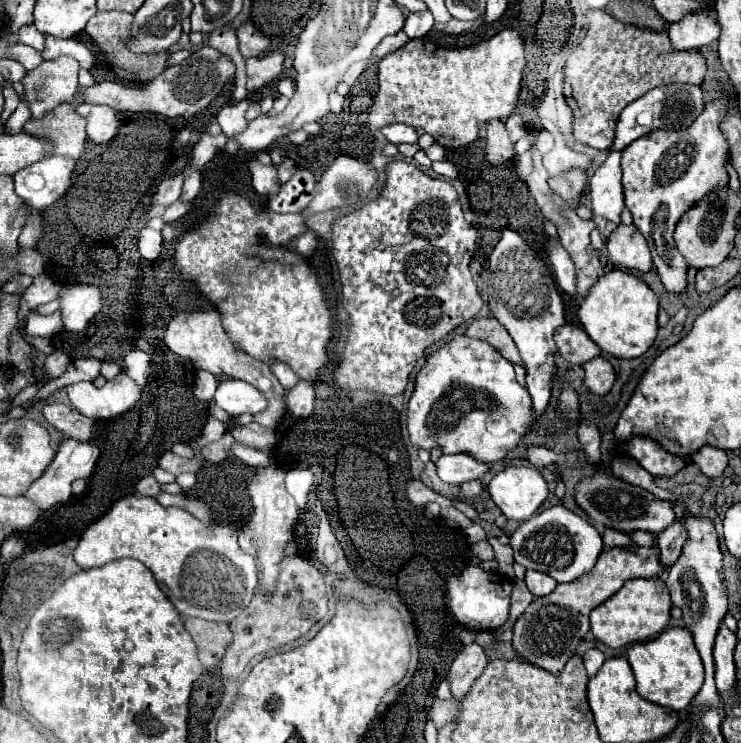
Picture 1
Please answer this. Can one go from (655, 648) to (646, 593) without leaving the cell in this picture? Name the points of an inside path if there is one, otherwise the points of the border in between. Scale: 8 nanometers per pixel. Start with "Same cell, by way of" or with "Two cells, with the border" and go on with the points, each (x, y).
Two cells, with the border (629, 646), (637, 642), (650, 640), (651, 638), (657, 636), (657, 634), (660, 634), (662, 633), (662, 631), (665, 631), (666, 628)

